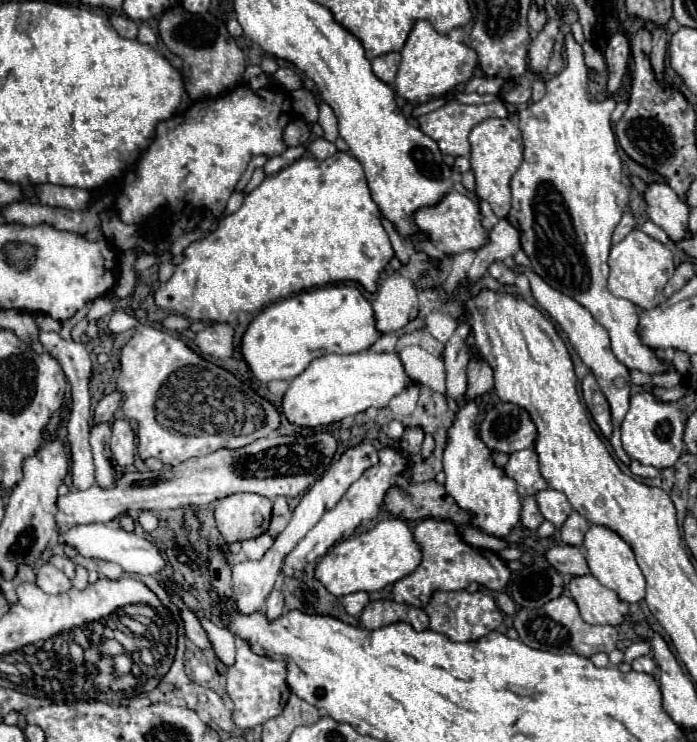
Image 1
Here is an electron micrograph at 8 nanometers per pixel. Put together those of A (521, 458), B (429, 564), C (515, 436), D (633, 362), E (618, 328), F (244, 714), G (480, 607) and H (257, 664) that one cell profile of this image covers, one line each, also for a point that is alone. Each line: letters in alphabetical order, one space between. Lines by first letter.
A
B
C
D E
F H
G

